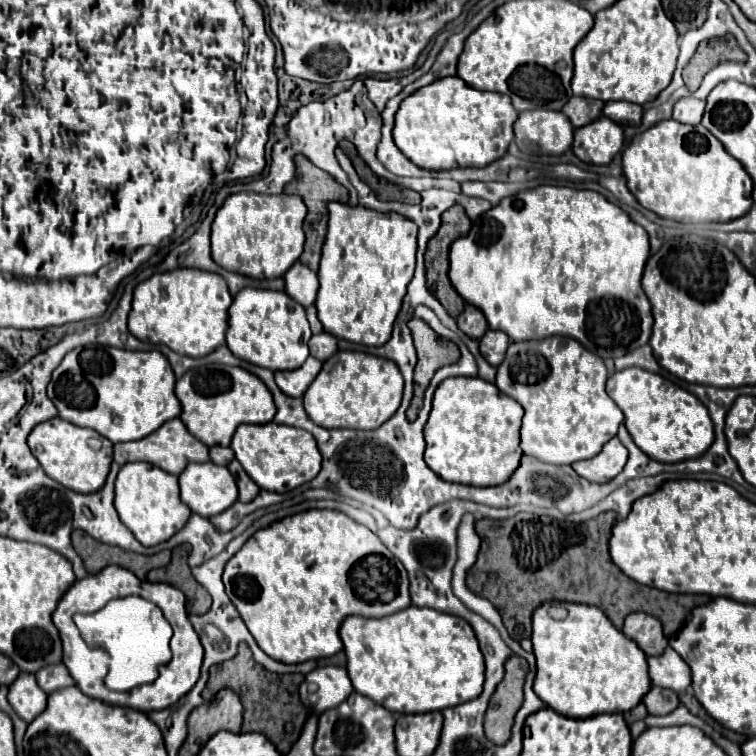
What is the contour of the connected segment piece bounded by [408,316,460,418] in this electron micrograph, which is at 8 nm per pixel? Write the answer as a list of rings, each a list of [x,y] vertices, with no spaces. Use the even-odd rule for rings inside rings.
[[[410,318],[408,326],[412,330],[418,352],[418,364],[414,368],[414,398],[408,408],[408,416],[414,418],[422,406],[422,396],[428,388],[428,382],[432,380],[432,374],[440,366],[456,362],[460,358],[460,350],[454,342],[442,342],[440,336],[422,318]]]

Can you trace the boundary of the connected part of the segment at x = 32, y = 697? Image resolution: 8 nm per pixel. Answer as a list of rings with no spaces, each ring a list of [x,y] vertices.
[[[22,672],[16,682],[8,686],[8,702],[24,722],[32,722],[32,718],[44,710],[46,698],[48,696],[36,684],[34,674],[28,672]]]

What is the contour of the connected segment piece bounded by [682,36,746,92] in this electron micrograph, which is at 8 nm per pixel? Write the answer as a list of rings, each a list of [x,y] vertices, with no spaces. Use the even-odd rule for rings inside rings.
[[[728,36],[728,40],[716,38],[716,40],[702,42],[682,72],[686,88],[690,92],[694,92],[700,86],[700,82],[708,70],[712,70],[720,62],[728,62],[728,60],[746,62],[746,54],[736,46],[736,40],[732,36]]]

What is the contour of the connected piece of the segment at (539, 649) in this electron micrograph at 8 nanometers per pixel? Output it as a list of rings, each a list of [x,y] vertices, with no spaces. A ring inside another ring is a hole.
[[[544,602],[532,614],[532,648],[536,656],[536,678],[534,692],[546,706],[570,718],[588,718],[604,712],[626,712],[634,708],[642,696],[650,690],[646,654],[612,626],[608,616],[588,604],[576,602]]]

